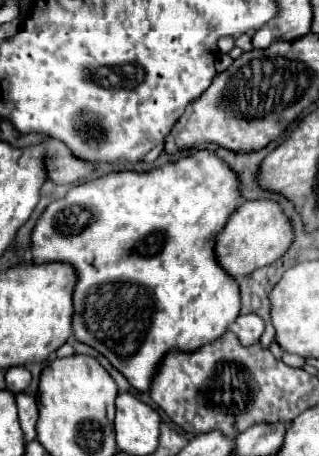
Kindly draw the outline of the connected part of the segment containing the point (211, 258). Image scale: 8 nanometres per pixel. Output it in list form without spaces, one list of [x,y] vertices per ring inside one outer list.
[[[201,149],[189,157],[179,159],[177,163],[167,163],[161,169],[153,169],[149,173],[135,173],[135,171],[119,171],[119,173],[109,173],[105,177],[87,181],[83,185],[71,187],[69,193],[59,199],[53,201],[51,205],[47,205],[47,209],[41,213],[41,217],[37,219],[37,229],[33,227],[31,231],[31,251],[33,251],[33,263],[53,263],[53,261],[63,261],[69,263],[75,269],[77,275],[77,283],[73,289],[73,335],[79,343],[85,343],[93,349],[97,349],[101,355],[105,355],[111,365],[121,371],[127,381],[139,391],[139,393],[147,393],[155,373],[161,365],[161,361],[165,359],[165,355],[171,349],[177,349],[181,353],[193,353],[199,347],[215,341],[215,337],[223,335],[227,331],[227,325],[231,321],[235,321],[235,317],[239,315],[239,285],[237,281],[227,275],[213,253],[213,243],[215,243],[215,235],[219,233],[219,229],[225,225],[225,221],[229,219],[229,215],[243,203],[245,199],[241,199],[239,195],[239,181],[237,175],[211,151]]]

